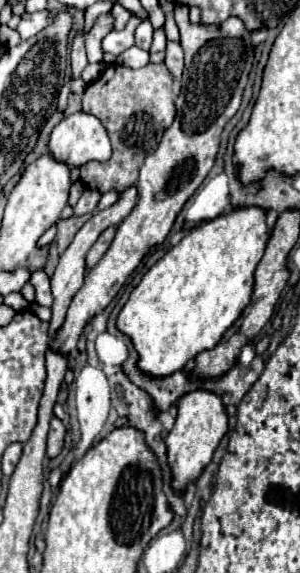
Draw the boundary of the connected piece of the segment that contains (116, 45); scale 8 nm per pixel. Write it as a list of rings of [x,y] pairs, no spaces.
[[[131,17],[131,21],[125,25],[125,29],[121,29],[121,31],[111,31],[105,39],[103,39],[103,51],[109,51],[109,53],[113,53],[113,55],[121,55],[123,51],[127,51],[129,47],[133,47],[135,45],[135,37],[133,37],[133,33],[135,33],[135,27],[139,25],[141,21],[137,19],[137,17]]]

